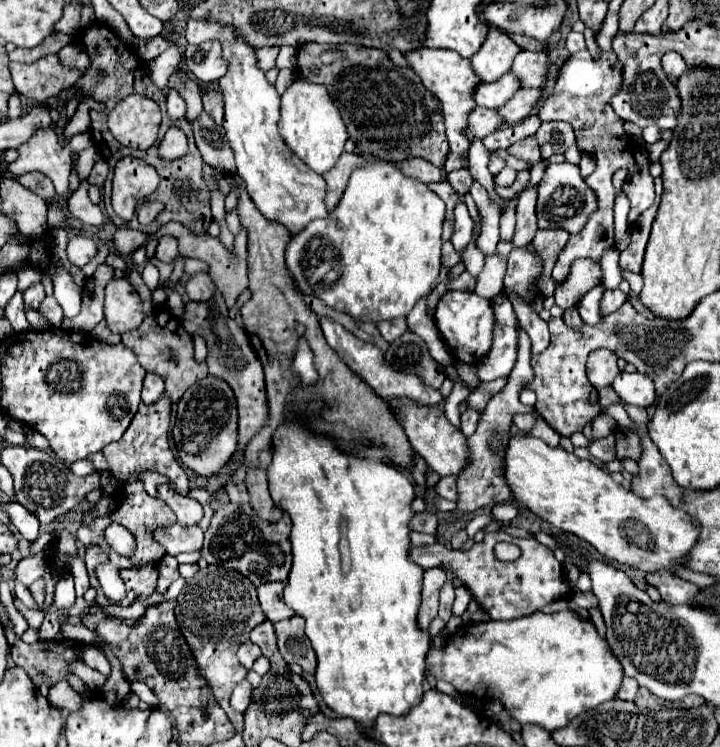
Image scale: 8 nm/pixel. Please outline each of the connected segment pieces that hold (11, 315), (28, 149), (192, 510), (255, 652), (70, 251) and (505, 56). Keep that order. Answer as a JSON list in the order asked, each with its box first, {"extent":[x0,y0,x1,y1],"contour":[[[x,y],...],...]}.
[{"extent":[4,292,30,332],"contour":[[[16,292],[9,300],[4,309],[4,315],[9,320],[15,332],[23,332],[30,330],[30,325],[26,319],[24,310],[24,302],[21,292]]]},{"extent":[3,127,93,197],"contour":[[[47,127],[47,129],[35,129],[35,135],[31,135],[31,139],[27,143],[23,143],[23,147],[17,147],[17,161],[13,163],[3,163],[3,169],[7,169],[11,175],[23,175],[27,171],[39,171],[39,173],[45,173],[53,185],[55,185],[55,191],[57,195],[65,197],[67,195],[67,179],[69,179],[69,173],[71,173],[71,153],[72,150],[86,149],[93,145],[91,136],[88,133],[76,134],[72,137],[70,143],[67,146],[59,143],[59,137],[57,133]]]},{"extent":[159,485,203,525],"contour":[[[165,485],[159,487],[159,499],[163,499],[175,511],[177,521],[181,525],[195,525],[203,517],[203,507],[199,501],[195,501],[191,497],[183,497],[183,495],[167,489]]]},{"extent":[237,641,261,669],"contour":[[[247,641],[247,643],[243,643],[243,645],[239,647],[237,657],[239,657],[239,661],[241,661],[241,665],[243,665],[245,669],[251,669],[253,663],[255,663],[255,659],[261,657],[261,649],[259,649],[255,643]]]},{"extent":[67,235,97,267],"contour":[[[75,235],[69,245],[67,245],[67,257],[71,263],[75,263],[77,267],[83,267],[85,263],[89,263],[97,253],[97,247],[91,239]]]},{"extent":[471,27,521,83],"contour":[[[491,27],[483,47],[471,57],[471,65],[483,81],[491,83],[511,71],[511,63],[519,51],[521,47],[507,33]]]}]

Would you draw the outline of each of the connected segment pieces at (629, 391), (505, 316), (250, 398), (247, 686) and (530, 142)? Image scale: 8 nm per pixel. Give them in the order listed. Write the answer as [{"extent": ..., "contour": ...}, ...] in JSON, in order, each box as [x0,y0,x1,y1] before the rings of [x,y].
[{"extent":[611,371,655,407],"contour":[[[621,371],[615,377],[611,387],[619,393],[619,397],[625,403],[631,403],[631,405],[647,407],[655,401],[655,389],[653,389],[651,379],[647,375],[641,375],[639,371],[635,371],[635,373]]]},{"extent":[477,293,519,381],"contour":[[[499,293],[493,297],[493,309],[497,319],[495,331],[493,331],[493,347],[477,363],[479,381],[491,381],[501,375],[509,375],[517,359],[519,319],[513,311],[511,301],[505,297],[505,293]]]},{"extent":[179,291,267,445],"contour":[[[217,291],[217,295],[207,303],[189,301],[185,305],[185,313],[179,317],[185,331],[191,335],[201,335],[209,347],[207,365],[209,375],[215,375],[231,385],[237,397],[239,407],[239,445],[247,445],[249,439],[263,427],[267,421],[267,393],[265,393],[265,377],[263,367],[247,339],[247,333],[237,325],[231,323],[227,315],[227,307],[223,301],[223,295]]]},{"extent":[231,679,253,713],"contour":[[[243,679],[243,681],[233,689],[233,695],[231,695],[231,707],[243,713],[243,711],[247,709],[247,703],[251,701],[251,691],[253,691],[251,683]]]},{"extent":[507,135,539,159],"contour":[[[531,135],[531,137],[525,137],[523,141],[517,141],[513,143],[509,149],[507,149],[511,155],[519,157],[519,159],[537,159],[539,157],[539,145],[537,145],[537,139]]]}]

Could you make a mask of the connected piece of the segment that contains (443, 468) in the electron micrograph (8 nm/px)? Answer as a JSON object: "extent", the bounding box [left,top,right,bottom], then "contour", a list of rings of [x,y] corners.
{"extent":[397,401,469,475],"contour":[[[401,401],[399,409],[401,411],[397,411],[397,415],[405,429],[405,435],[409,437],[411,447],[427,461],[427,465],[439,475],[459,475],[459,471],[469,461],[467,437],[449,423],[439,407],[417,407],[413,401]]]}

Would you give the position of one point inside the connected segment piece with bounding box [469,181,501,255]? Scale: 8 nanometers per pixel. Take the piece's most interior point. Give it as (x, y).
(489, 211)

